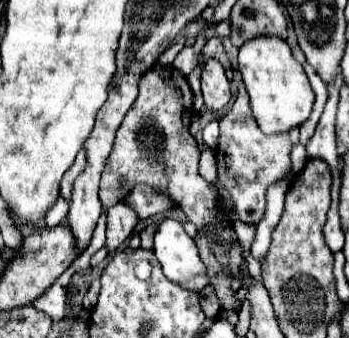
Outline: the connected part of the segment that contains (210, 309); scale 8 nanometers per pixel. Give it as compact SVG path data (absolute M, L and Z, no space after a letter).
M209 284L200 293L200 305L206 318L213 319L217 317L220 311L220 304L214 288Z

